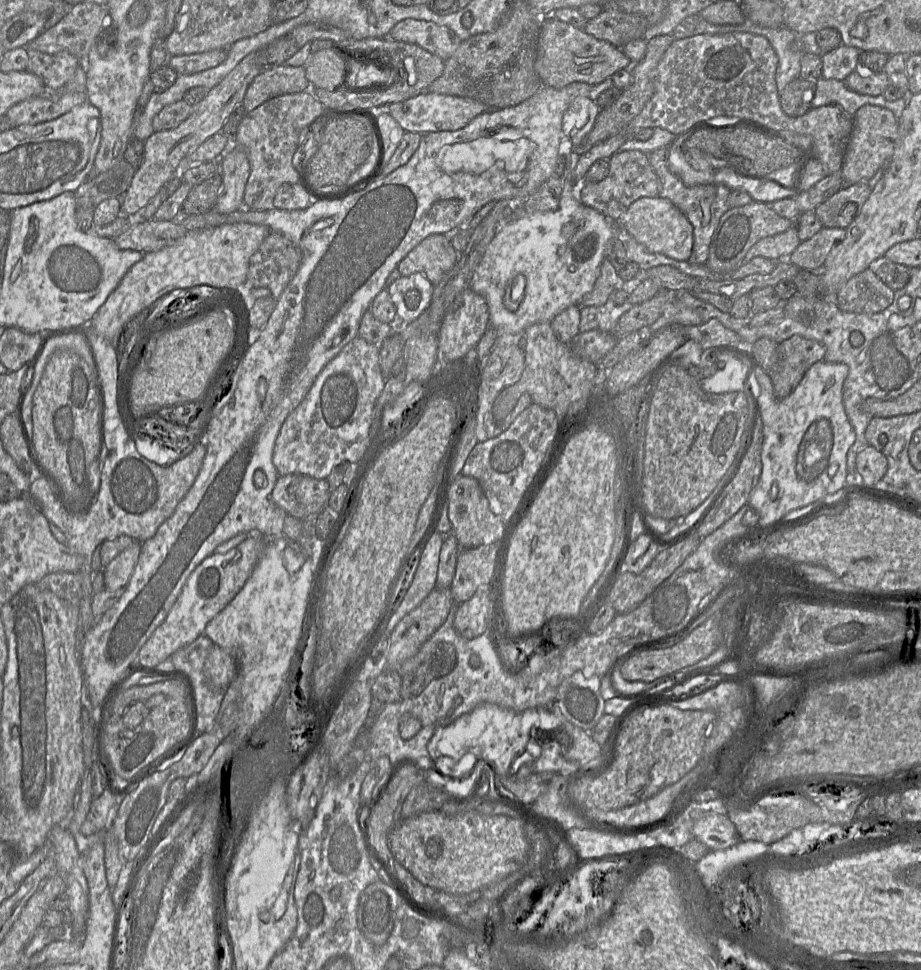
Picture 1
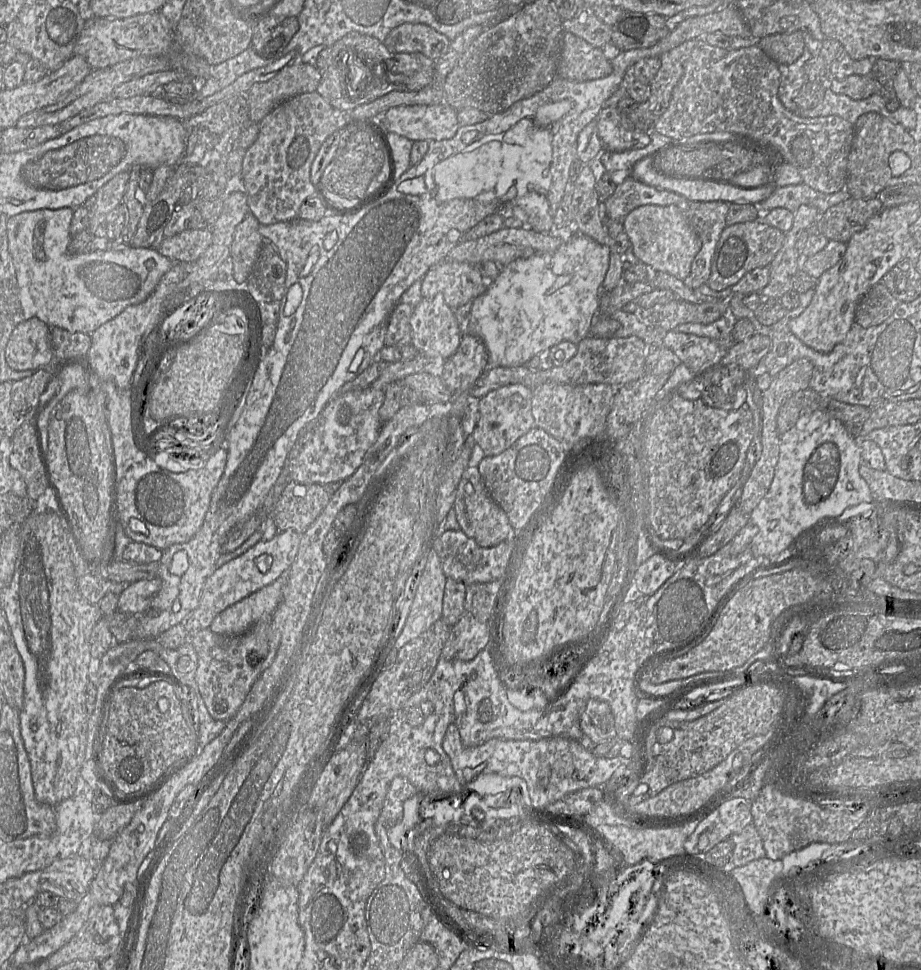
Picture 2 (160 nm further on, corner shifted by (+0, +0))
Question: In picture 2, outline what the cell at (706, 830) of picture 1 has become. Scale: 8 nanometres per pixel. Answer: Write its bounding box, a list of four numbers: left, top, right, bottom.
[730,823,766,868]

